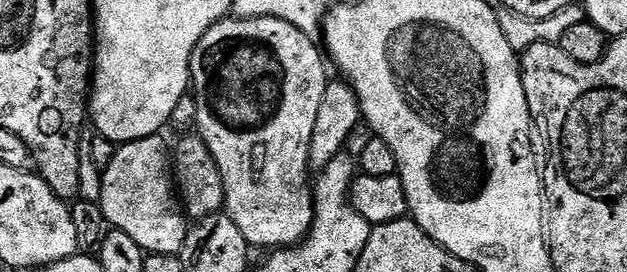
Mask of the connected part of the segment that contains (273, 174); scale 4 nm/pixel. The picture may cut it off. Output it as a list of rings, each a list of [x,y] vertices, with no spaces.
[[[225,17],[219,19],[198,41],[198,45],[192,54],[190,61],[190,91],[198,105],[198,117],[196,118],[195,130],[200,140],[210,149],[214,161],[218,165],[218,173],[222,173],[224,182],[224,211],[232,218],[234,225],[246,237],[249,248],[268,247],[267,249],[283,249],[294,247],[308,236],[308,230],[312,228],[312,218],[316,212],[314,206],[314,191],[310,186],[310,137],[314,137],[314,120],[318,117],[318,109],[322,106],[322,97],[326,94],[326,85],[330,81],[330,74],[324,68],[325,56],[321,48],[316,48],[317,40],[313,36],[302,33],[290,21],[282,21],[278,17],[250,17],[238,19]]]

